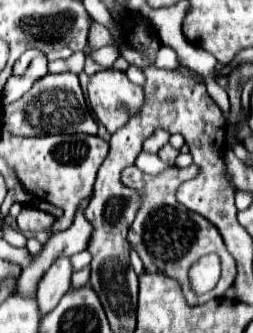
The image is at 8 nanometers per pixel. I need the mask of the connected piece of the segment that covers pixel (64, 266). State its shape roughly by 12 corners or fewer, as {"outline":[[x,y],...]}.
{"outline":[[59,257],[37,289],[41,315],[71,289],[71,259]]}

